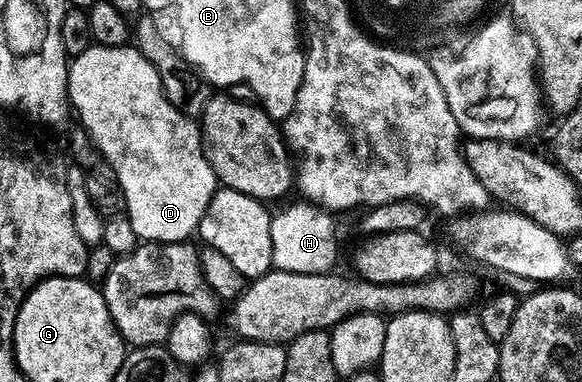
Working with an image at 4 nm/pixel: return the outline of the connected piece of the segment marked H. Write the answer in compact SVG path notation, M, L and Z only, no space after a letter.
M307 200L295 202L271 217L273 264L276 271L313 274L332 271L337 258L337 228L330 211Z

